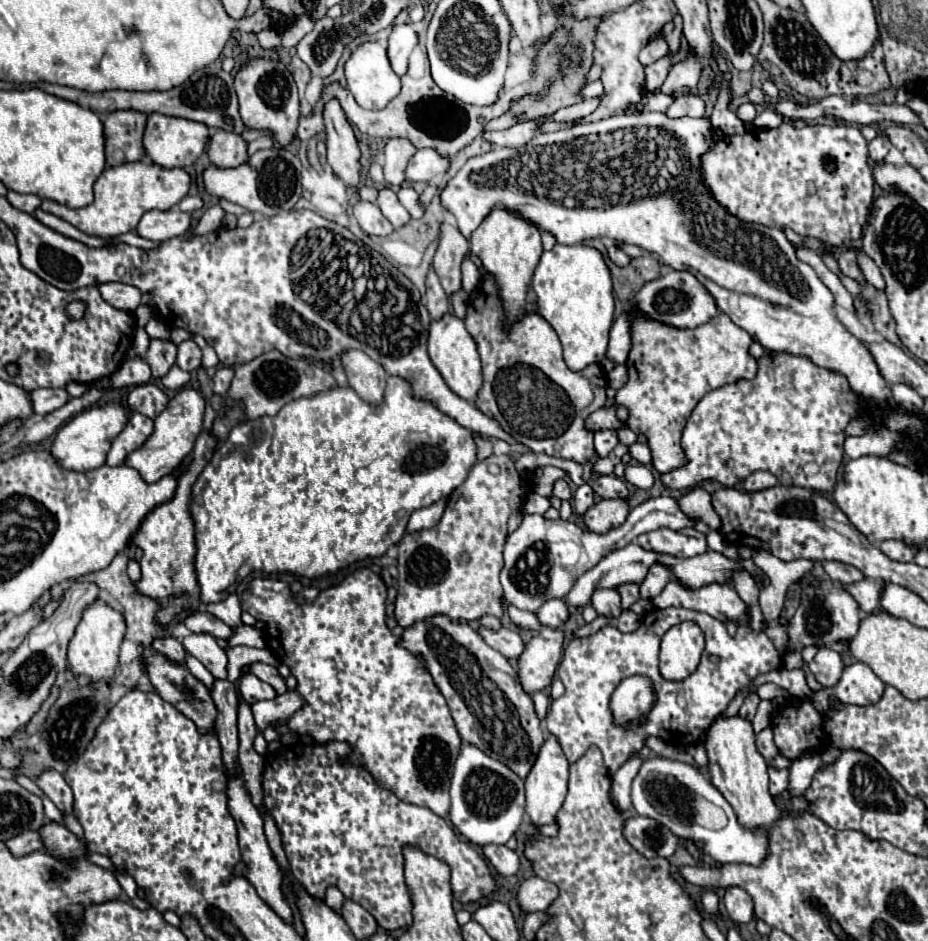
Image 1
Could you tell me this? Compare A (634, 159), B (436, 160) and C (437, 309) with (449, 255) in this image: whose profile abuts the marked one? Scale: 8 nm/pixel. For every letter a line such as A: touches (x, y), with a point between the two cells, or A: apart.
A: touches (461, 232)
B: apart
C: touches (439, 282)

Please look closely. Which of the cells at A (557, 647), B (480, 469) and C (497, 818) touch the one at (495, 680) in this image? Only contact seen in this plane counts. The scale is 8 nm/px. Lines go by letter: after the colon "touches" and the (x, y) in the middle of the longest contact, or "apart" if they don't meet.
A: touches (521, 683)
B: touches (442, 616)
C: touches (494, 759)

